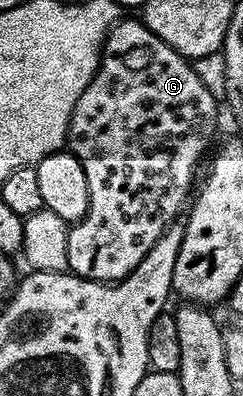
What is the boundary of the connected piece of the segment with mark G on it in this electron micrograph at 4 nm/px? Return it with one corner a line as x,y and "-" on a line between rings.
120,19
119,23
111,29
107,40
103,44
103,57
99,59
99,69
95,77
85,86
81,98
77,98
77,106
71,115
71,121
67,127
66,147
70,153
80,160
81,167
85,172
85,180
88,182
88,210
82,218
72,223
67,229
68,242
68,269
82,280
98,280
101,284
109,284
123,280
144,260
144,255
153,250
157,238
167,228
170,228
175,216
188,203
187,191
195,180
195,167
199,164
199,155
207,148
211,140
211,131
215,128
215,96
207,89
205,81
199,77
199,72
194,63
182,56
173,46
161,42
157,34
153,34
143,25
142,19

